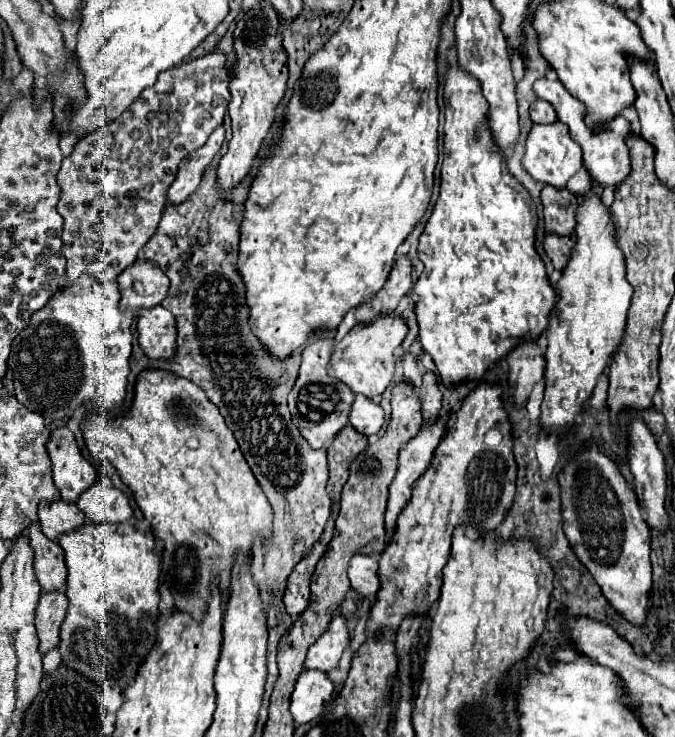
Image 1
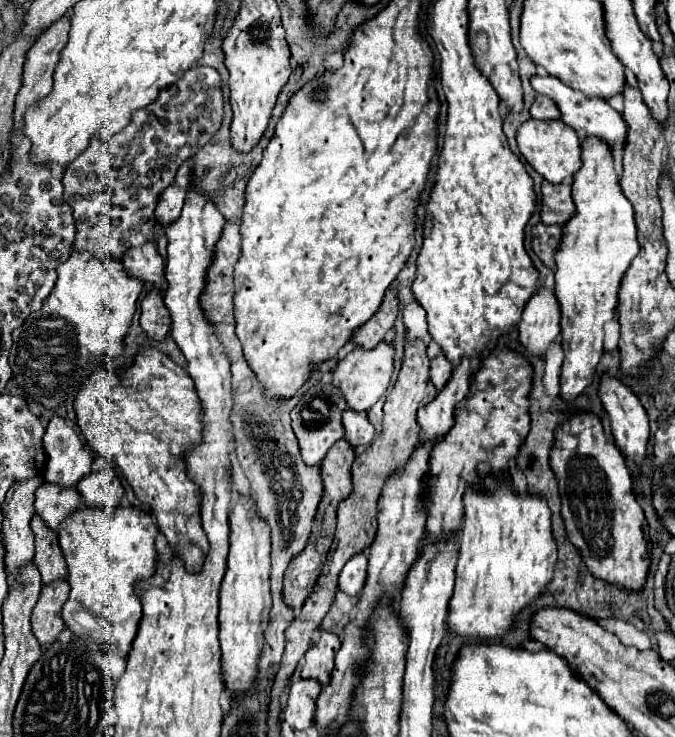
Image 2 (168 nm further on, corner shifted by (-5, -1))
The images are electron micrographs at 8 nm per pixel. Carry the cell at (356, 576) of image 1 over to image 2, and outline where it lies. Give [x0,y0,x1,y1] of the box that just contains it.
[339,554,367,596]

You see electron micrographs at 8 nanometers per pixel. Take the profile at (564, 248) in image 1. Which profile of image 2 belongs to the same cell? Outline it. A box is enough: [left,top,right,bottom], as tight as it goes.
[531,222,563,270]

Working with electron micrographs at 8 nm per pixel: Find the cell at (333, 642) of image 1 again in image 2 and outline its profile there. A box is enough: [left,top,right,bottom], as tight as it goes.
[301,632,341,686]

